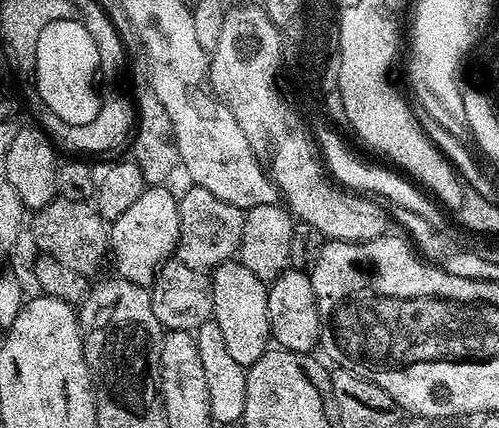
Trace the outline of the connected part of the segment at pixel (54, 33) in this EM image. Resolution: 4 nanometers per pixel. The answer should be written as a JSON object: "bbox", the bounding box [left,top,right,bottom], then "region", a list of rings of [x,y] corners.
{"bbox":[34,20,102,125],"region":[[[60,20],[44,25],[40,41],[36,41],[34,82],[36,94],[52,113],[71,125],[87,125],[95,120],[102,103],[99,88],[94,88],[94,82],[99,79],[96,41],[92,41],[85,22]]]}

